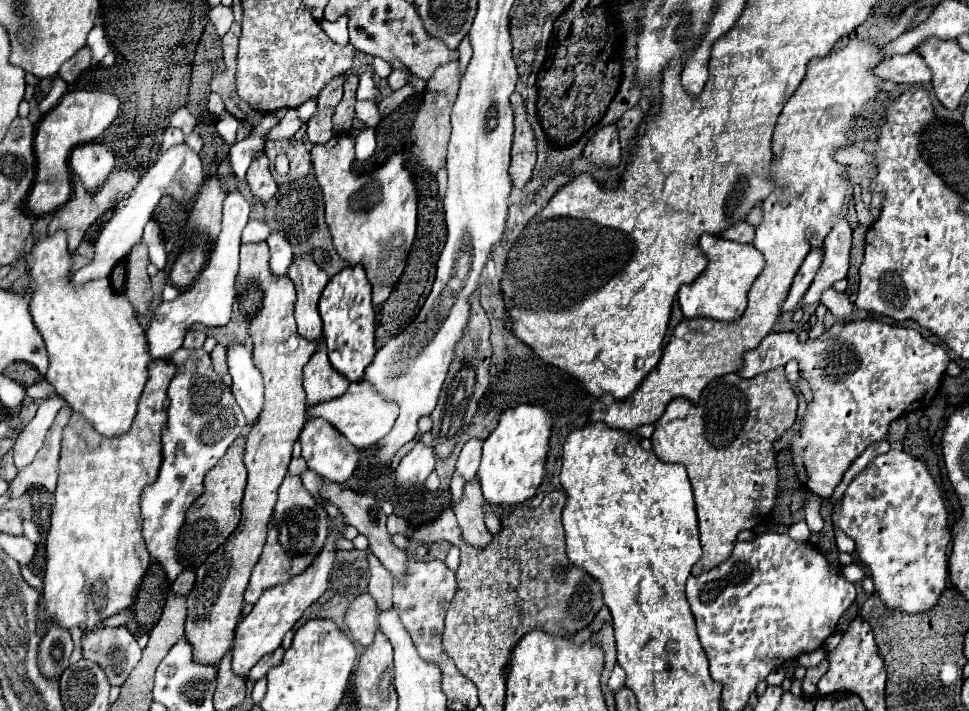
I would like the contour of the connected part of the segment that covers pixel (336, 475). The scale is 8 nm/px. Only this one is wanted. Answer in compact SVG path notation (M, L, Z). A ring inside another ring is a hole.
M309 418L305 422L305 428L301 430L299 442L301 442L303 458L305 458L307 466L311 470L315 470L321 478L337 482L337 484L343 484L343 482L347 482L353 476L353 472L357 468L357 462L359 462L359 450L353 444L349 444L349 440L343 438L337 428L327 424L327 420Z

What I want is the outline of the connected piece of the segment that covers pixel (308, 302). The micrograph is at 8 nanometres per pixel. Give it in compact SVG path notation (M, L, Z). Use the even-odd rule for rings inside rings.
M293 258L289 266L289 278L295 284L297 290L297 302L295 302L295 320L297 320L297 332L311 340L311 342L323 342L323 330L321 330L321 316L317 310L317 302L321 298L323 288L327 286L329 278L327 274L309 258Z

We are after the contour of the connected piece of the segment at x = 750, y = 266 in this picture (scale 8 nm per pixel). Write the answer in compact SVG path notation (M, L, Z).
M703 234L699 244L707 254L709 264L691 286L681 286L677 294L681 312L685 318L711 318L733 322L745 312L747 292L755 278L761 274L761 268L765 266L763 254L753 244L739 244L713 234Z

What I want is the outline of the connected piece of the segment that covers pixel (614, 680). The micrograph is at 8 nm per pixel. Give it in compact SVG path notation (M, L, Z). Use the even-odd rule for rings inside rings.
M619 666L613 670L613 674L608 680L608 686L611 688L611 694L617 694L617 690L625 686L625 672Z

